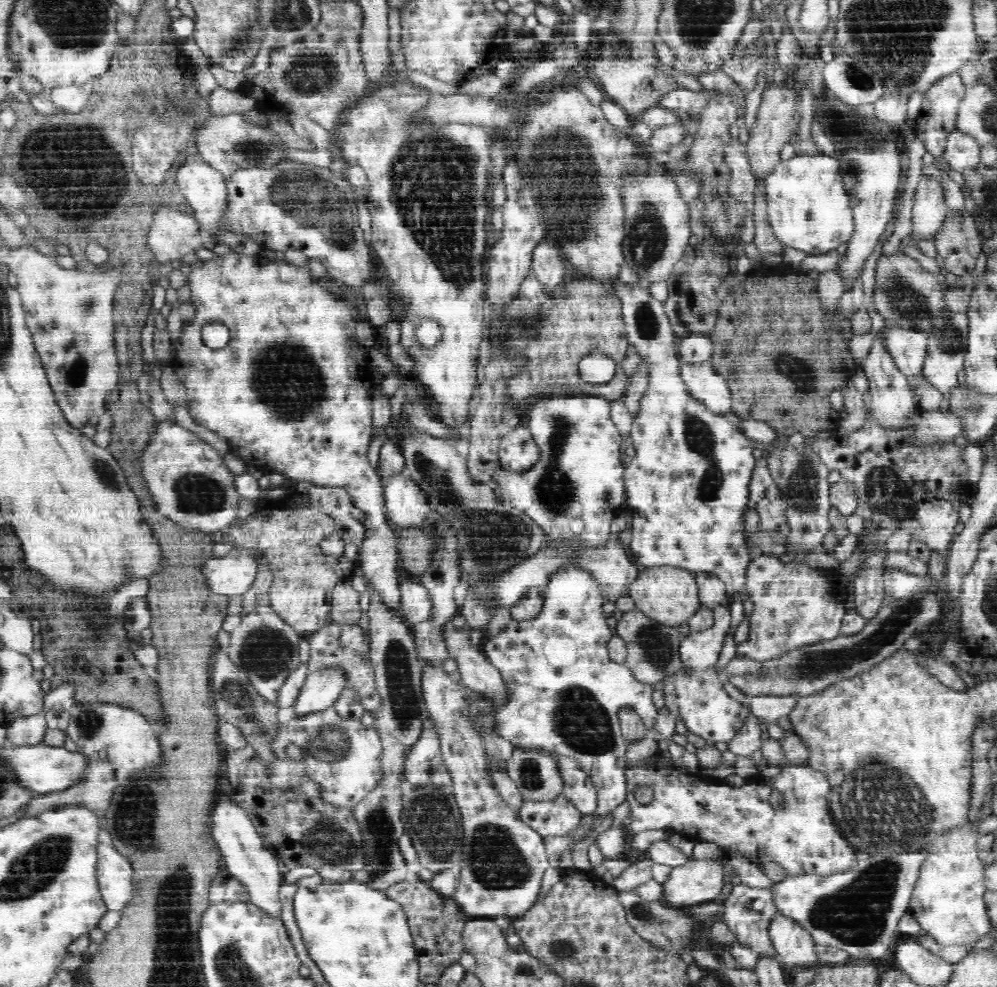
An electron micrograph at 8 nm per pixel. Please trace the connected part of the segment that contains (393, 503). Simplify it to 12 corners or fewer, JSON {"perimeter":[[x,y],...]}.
{"perimeter":[[403,470],[383,480],[388,520],[402,528],[431,512]]}

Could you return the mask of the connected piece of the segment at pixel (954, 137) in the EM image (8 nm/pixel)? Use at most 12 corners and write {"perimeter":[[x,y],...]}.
{"perimeter":[[954,130],[943,156],[954,172],[976,169],[972,137]]}

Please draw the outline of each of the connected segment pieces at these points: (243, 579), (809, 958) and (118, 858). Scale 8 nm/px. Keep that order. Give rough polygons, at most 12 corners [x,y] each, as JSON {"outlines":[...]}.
{"outlines":[[[234,549],[201,564],[209,590],[244,594],[257,558]],[[778,916],[770,937],[790,969],[816,969],[812,935],[795,920]],[[106,832],[97,843],[96,878],[109,910],[133,898],[133,864]]]}

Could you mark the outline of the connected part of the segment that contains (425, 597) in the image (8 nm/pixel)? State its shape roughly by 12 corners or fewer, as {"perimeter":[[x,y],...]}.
{"perimeter":[[400,571],[400,610],[409,626],[430,614],[422,583]]}

